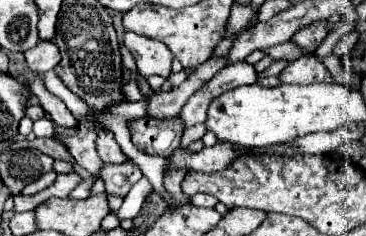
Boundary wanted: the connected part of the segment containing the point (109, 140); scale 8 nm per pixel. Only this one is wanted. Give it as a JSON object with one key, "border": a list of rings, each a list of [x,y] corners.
{"border":[[[101,129],[99,131],[99,137],[97,137],[97,153],[101,155],[101,159],[105,163],[125,163],[127,161],[127,155],[123,155],[121,147],[117,145],[115,141],[115,135],[107,129]]]}

